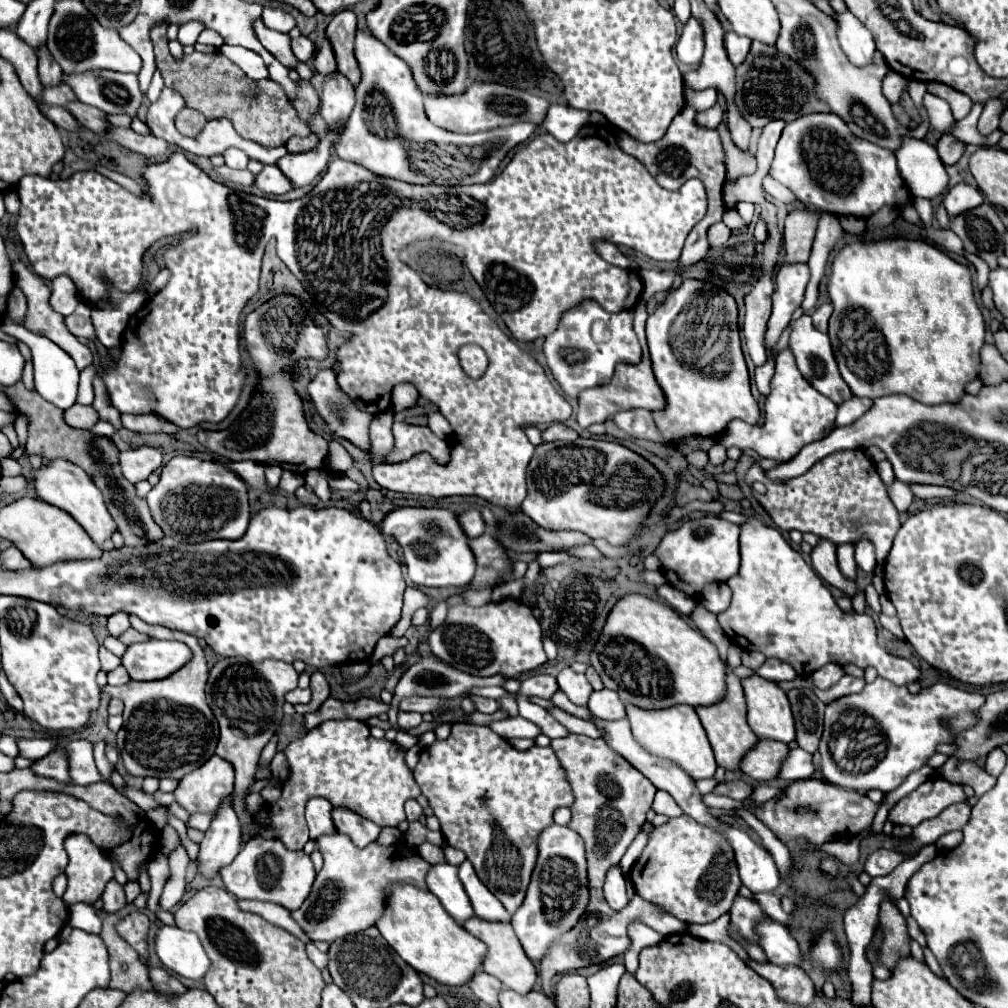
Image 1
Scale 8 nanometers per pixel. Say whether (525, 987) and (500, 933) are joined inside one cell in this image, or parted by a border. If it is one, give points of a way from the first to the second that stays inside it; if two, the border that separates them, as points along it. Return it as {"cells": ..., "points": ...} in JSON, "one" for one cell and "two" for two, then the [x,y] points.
{"cells":"one","points":[[503,960]]}

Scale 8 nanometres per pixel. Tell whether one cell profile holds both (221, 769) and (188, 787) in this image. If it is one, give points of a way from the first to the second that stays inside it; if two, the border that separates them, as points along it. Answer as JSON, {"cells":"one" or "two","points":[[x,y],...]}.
{"cells":"one","points":[[205,781]]}

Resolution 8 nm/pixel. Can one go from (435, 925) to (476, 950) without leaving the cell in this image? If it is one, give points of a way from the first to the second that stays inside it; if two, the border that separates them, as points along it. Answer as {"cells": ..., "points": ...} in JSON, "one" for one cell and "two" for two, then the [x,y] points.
{"cells":"one","points":[[456,945]]}

